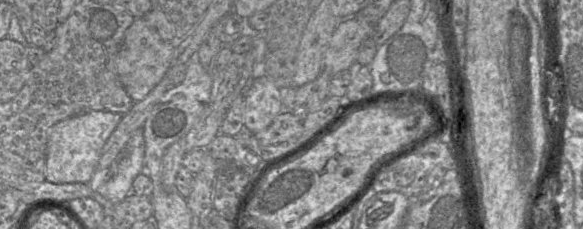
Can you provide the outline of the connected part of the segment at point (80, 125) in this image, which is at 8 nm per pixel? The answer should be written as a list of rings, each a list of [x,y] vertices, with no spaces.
[[[89,111],[52,126],[46,144],[45,180],[54,184],[89,183],[97,169],[102,148],[122,116],[109,111]]]

